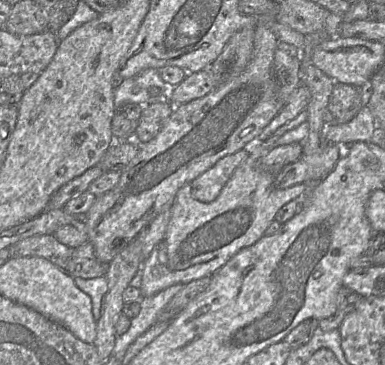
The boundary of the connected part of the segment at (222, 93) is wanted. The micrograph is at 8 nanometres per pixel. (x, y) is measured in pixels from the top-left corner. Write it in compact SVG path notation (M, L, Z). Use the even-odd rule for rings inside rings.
M257 25L254 32L251 58L244 71L231 80L216 86L202 98L176 105L165 125L155 138L140 144L135 158L121 171L117 185L96 197L84 216L88 241L94 247L96 258L108 265L156 216L171 206L178 190L190 184L225 156L236 153L253 141L282 109L272 92L272 65L279 40L265 25Z

